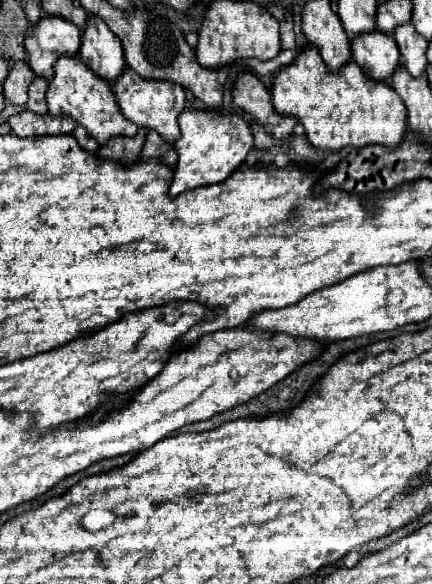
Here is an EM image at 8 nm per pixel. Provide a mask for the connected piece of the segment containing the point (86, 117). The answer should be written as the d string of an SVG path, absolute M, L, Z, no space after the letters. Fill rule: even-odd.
M75 55L75 57L61 57L55 63L55 77L49 81L49 91L47 91L47 107L51 117L71 117L77 121L81 127L87 129L87 133L99 143L105 145L113 137L133 137L139 127L131 121L127 121L117 107L115 95L111 85L107 81L95 77L87 65Z

